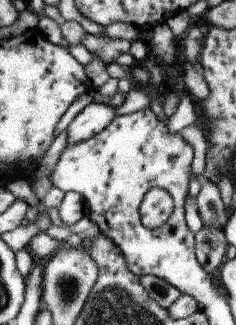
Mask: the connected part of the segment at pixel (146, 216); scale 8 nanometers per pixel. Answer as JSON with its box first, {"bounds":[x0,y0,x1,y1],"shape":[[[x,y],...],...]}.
{"bounds":[140,188,174,230],"shape":[[[150,188],[140,202],[140,216],[150,230],[158,230],[172,216],[174,200],[164,188]]]}

